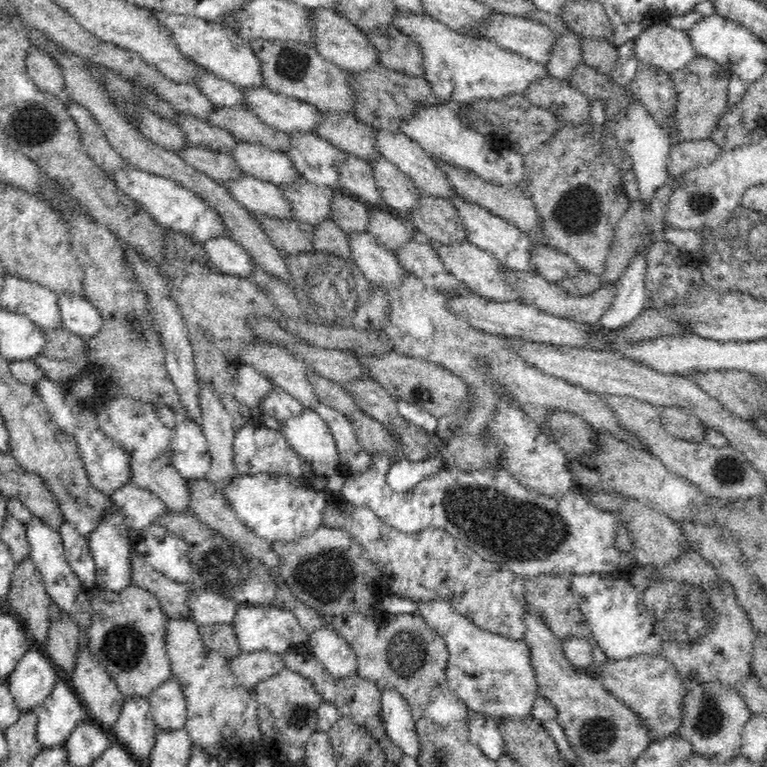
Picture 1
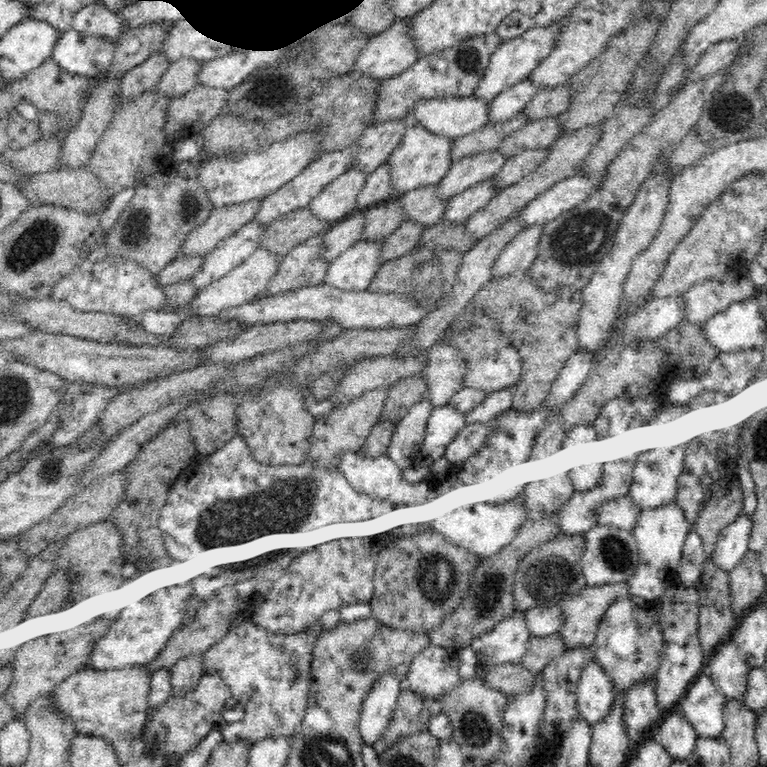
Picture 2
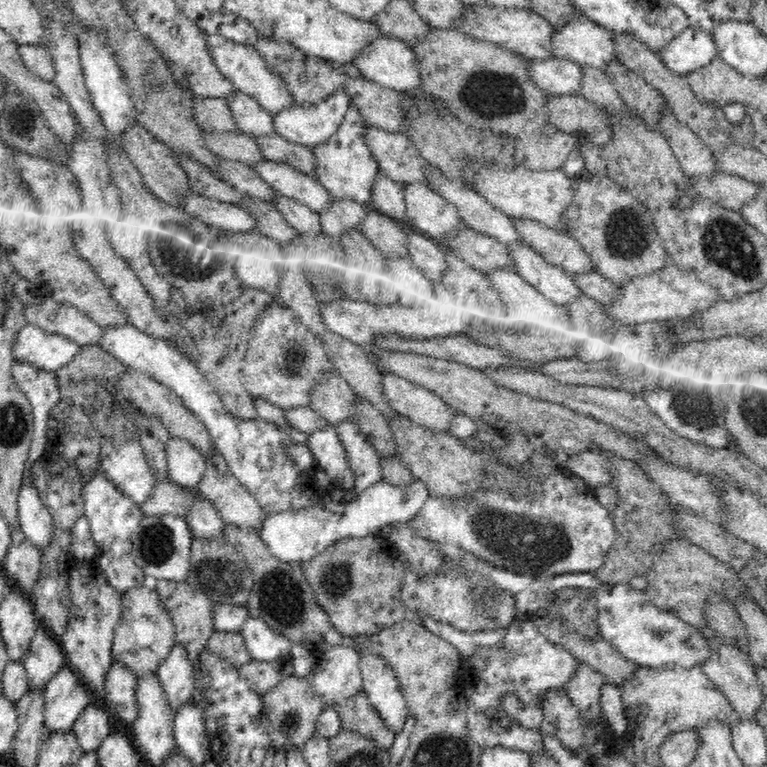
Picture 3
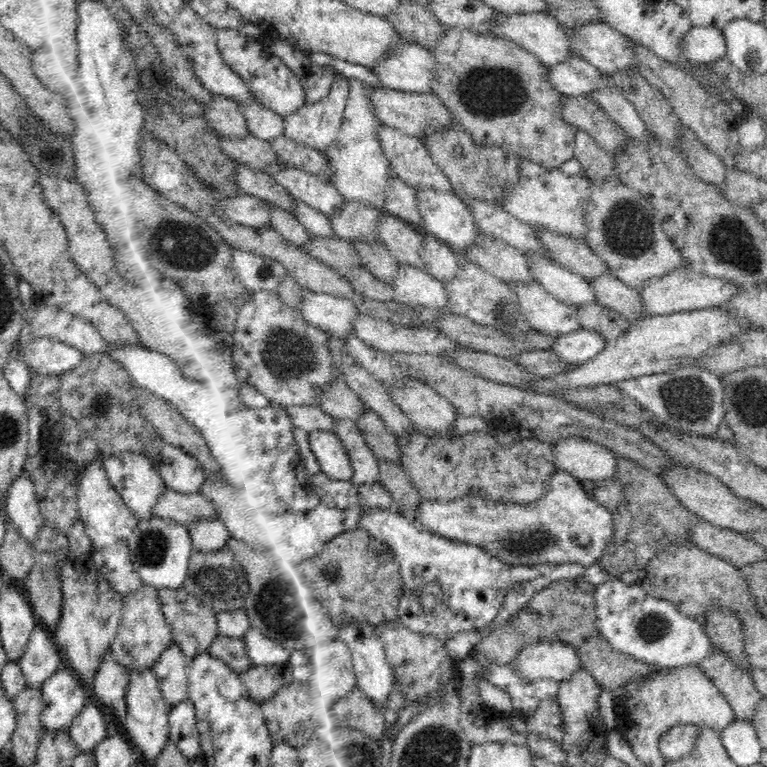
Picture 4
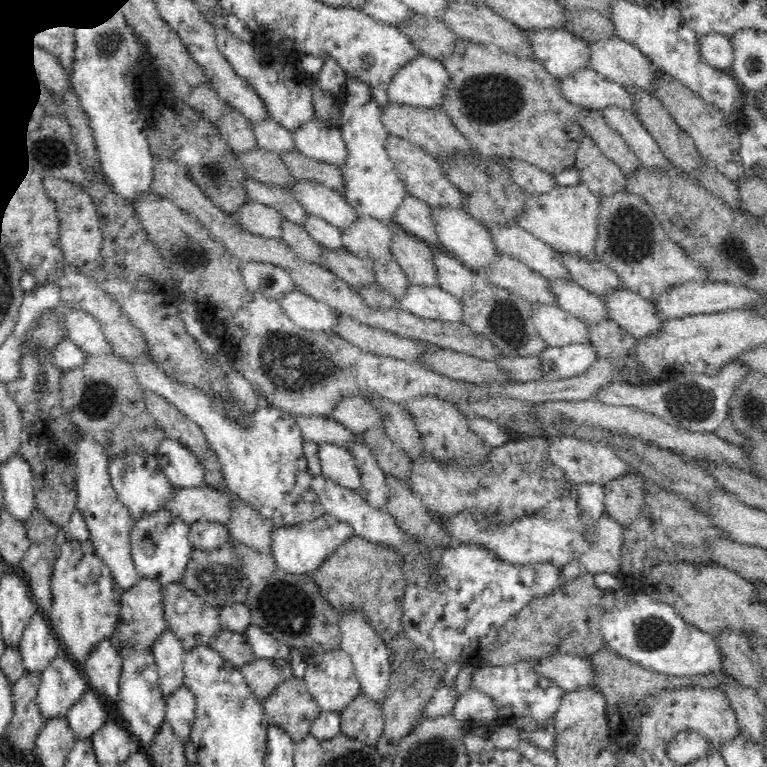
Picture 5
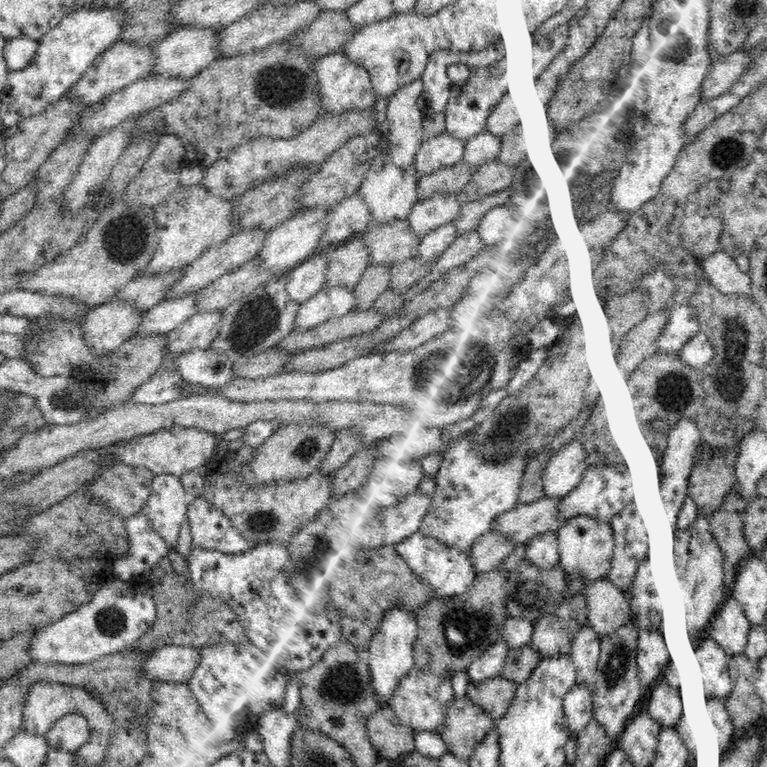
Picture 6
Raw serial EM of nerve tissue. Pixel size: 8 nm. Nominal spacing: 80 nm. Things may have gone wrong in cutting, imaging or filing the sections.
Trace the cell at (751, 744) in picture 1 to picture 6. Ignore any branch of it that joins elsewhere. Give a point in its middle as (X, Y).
(27, 753)

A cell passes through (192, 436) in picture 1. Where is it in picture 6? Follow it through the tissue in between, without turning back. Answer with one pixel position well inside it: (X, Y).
(563, 471)

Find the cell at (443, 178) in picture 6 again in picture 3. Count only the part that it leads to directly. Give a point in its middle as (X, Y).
(276, 149)

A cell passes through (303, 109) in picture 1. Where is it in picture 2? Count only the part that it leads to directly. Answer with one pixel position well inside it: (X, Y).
(450, 118)

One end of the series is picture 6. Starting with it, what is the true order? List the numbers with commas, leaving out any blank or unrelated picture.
6, 5, 4, 3, 2, 1

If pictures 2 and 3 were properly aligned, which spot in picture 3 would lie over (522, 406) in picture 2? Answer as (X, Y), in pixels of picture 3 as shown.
(243, 419)

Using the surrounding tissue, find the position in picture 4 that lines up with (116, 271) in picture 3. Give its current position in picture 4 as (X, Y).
(113, 276)

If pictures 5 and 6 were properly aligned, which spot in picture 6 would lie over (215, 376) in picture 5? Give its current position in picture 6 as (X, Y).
(536, 383)

